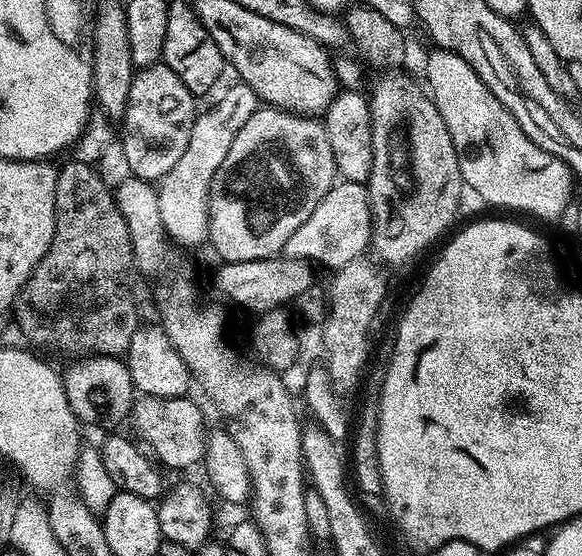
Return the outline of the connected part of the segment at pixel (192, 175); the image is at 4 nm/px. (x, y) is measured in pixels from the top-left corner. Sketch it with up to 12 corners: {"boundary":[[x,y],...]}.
{"boundary":[[238,81],[196,114],[157,183],[181,245],[208,238],[213,173],[261,100]]}

